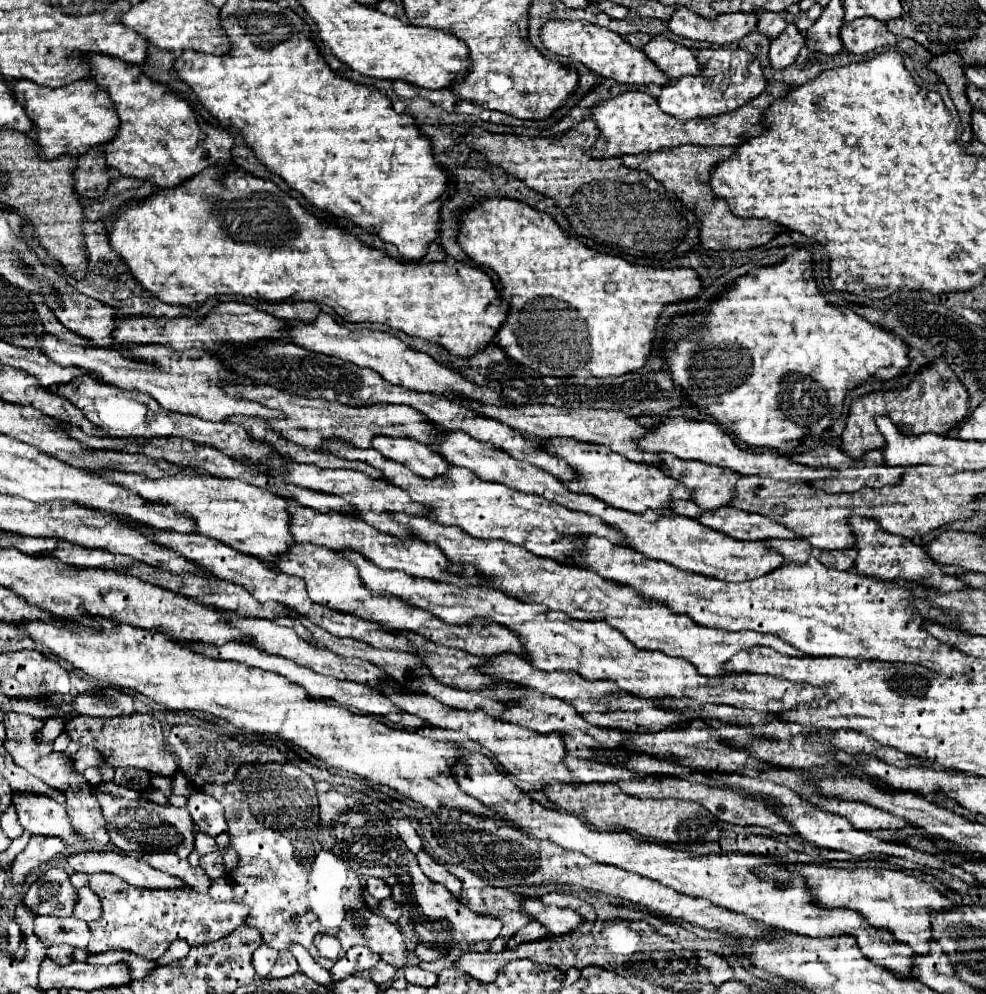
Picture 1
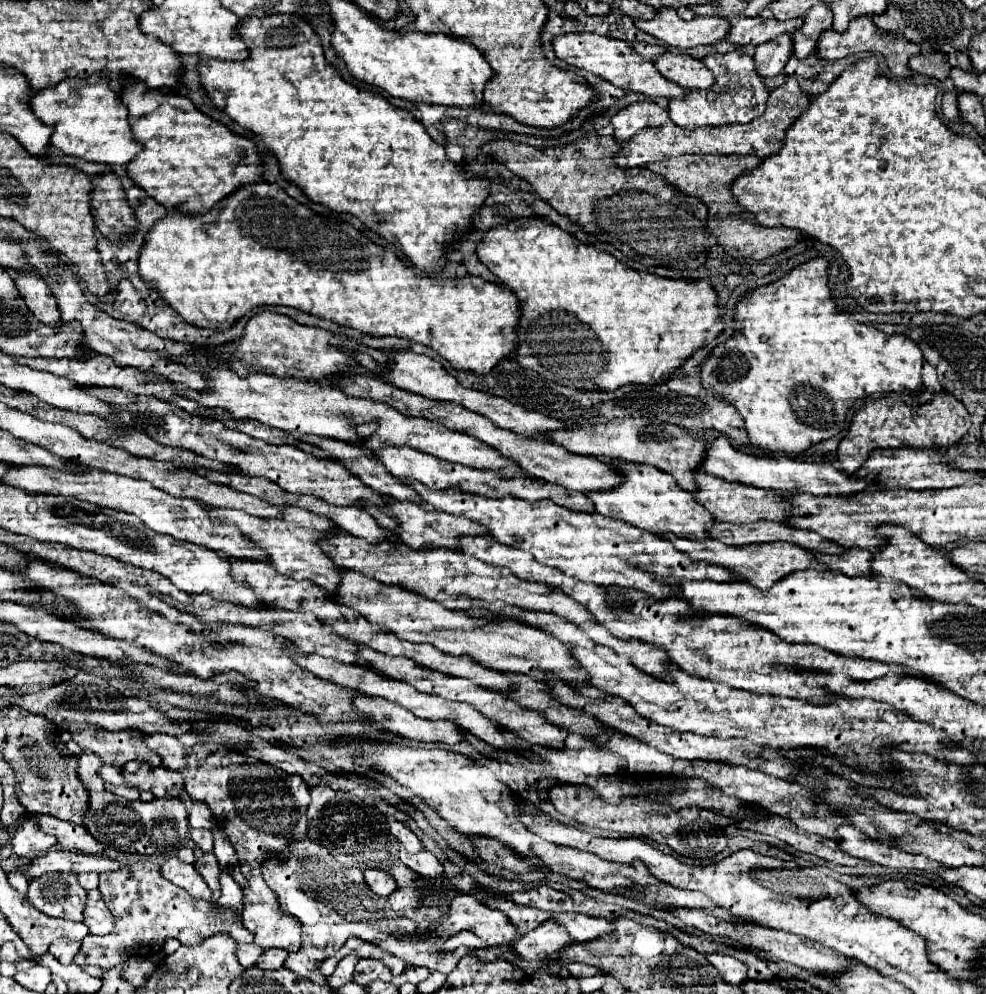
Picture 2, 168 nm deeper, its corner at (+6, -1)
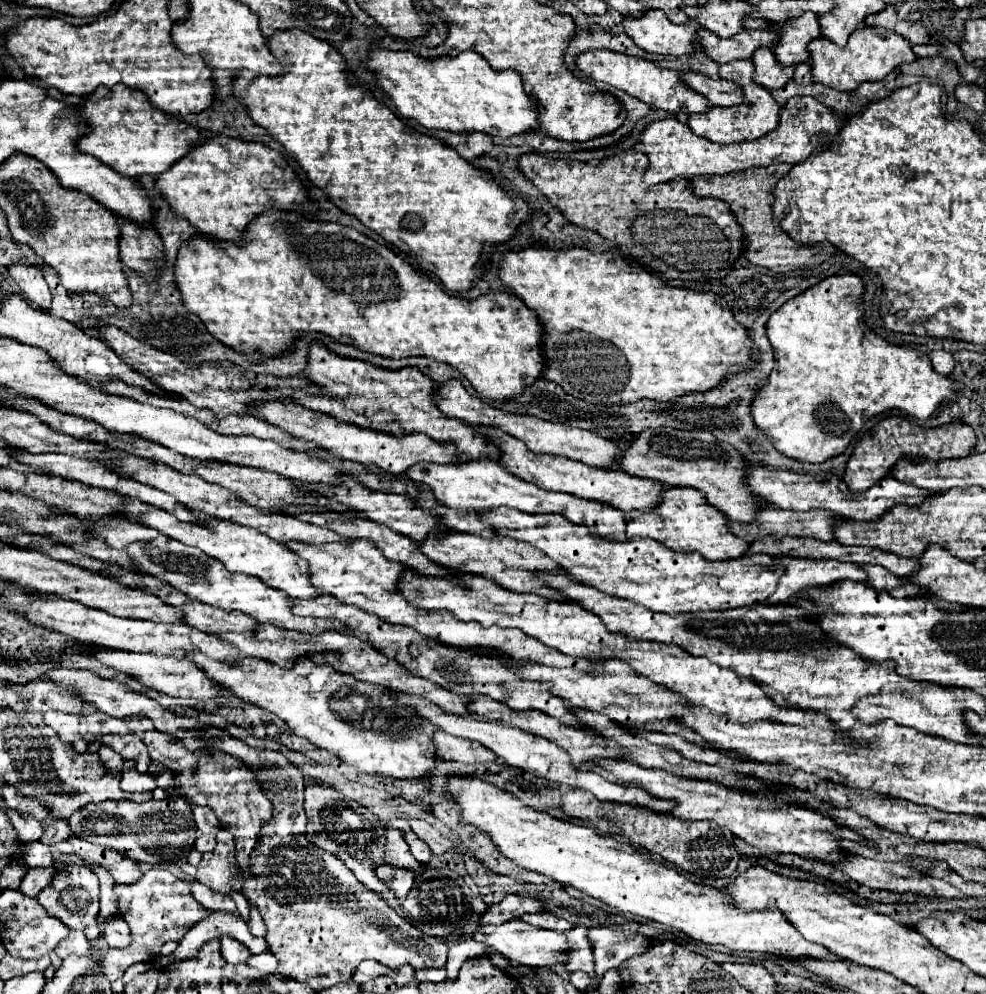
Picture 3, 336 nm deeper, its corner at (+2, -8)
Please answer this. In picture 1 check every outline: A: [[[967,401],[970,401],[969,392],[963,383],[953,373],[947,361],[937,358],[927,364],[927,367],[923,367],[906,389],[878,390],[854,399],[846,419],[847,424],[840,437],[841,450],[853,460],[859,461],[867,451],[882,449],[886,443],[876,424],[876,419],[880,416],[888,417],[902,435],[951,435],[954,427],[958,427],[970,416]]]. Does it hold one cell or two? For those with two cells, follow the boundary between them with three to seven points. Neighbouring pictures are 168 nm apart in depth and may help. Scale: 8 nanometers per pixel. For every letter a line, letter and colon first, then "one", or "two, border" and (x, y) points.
A: one

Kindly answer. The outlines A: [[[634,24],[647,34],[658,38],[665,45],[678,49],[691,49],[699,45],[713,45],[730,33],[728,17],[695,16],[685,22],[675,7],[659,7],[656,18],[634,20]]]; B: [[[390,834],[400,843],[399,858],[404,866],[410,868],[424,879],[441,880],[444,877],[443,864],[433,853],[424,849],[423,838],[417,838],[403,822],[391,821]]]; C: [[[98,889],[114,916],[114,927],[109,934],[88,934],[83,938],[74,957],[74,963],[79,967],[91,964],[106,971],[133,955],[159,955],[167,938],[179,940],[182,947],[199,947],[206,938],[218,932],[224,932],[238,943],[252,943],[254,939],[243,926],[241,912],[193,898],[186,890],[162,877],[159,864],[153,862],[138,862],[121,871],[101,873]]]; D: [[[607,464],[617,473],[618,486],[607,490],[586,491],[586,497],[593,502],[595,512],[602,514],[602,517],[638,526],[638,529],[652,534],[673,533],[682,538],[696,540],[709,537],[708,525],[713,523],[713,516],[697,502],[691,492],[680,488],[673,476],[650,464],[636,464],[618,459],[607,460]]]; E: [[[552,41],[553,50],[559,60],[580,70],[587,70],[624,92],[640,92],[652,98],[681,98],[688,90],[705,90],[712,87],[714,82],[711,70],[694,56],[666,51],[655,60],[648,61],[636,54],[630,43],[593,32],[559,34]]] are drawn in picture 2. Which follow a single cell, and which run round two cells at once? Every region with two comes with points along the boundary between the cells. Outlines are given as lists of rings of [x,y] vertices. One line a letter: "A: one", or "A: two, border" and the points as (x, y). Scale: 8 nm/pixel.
A: one
B: two, border (400, 845), (410, 852), (423, 849)
C: one
D: one
E: two, border (653, 61), (652, 63), (655, 68), (664, 77), (680, 85), (685, 91)

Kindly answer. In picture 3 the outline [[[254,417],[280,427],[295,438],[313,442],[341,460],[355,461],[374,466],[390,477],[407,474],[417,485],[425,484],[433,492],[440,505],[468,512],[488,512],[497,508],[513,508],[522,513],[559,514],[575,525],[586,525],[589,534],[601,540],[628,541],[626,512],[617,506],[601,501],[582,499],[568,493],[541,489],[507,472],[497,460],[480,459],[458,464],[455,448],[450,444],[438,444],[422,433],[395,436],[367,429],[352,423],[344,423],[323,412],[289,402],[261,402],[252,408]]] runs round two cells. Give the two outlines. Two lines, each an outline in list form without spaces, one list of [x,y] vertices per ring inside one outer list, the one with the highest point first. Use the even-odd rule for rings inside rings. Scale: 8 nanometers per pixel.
[[[261,402],[252,408],[254,417],[266,421],[268,424],[280,427],[284,432],[295,438],[313,442],[329,451],[341,460],[355,461],[365,466],[374,466],[380,472],[390,477],[406,474],[406,472],[421,462],[452,463],[455,461],[455,448],[450,444],[438,444],[422,433],[395,436],[381,433],[379,430],[367,429],[352,423],[344,423],[323,412],[314,411],[303,405],[289,402]]]
[[[480,459],[465,464],[421,462],[410,468],[406,474],[417,485],[425,484],[433,492],[440,505],[468,512],[488,512],[497,508],[513,508],[522,513],[559,514],[575,525],[586,525],[589,534],[601,540],[614,542],[628,541],[626,512],[617,506],[601,501],[582,499],[568,493],[541,489],[528,481],[523,481],[507,472],[497,460]]]

